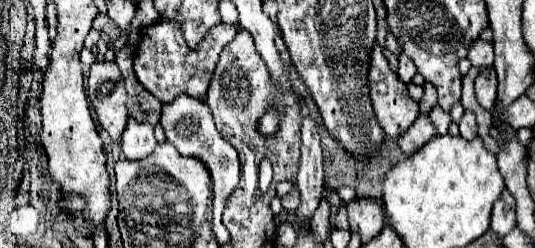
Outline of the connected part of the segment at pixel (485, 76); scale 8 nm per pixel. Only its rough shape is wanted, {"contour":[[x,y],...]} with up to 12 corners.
{"contour":[[484,69],[474,81],[484,109],[496,103],[496,71]]}

